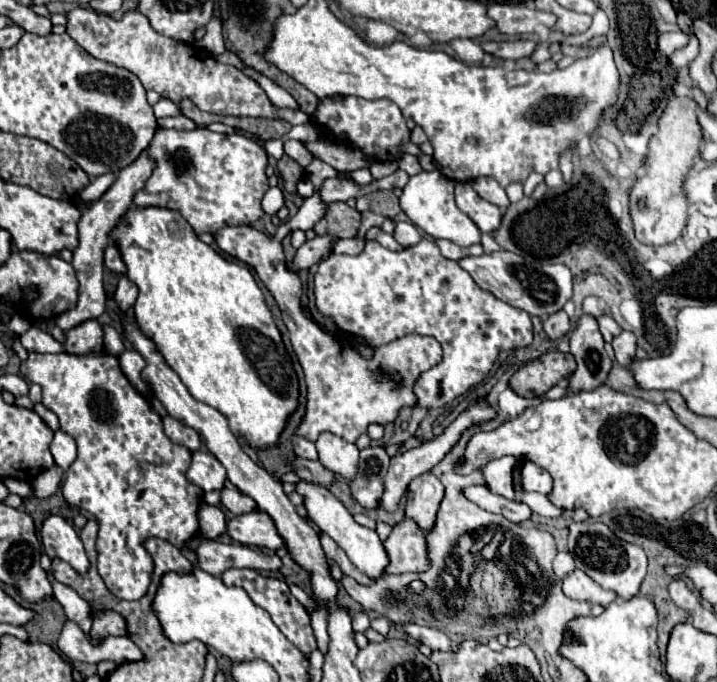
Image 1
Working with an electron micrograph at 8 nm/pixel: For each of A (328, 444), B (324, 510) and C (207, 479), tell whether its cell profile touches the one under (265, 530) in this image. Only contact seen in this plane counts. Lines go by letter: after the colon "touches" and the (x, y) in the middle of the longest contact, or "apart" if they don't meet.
A: apart
B: apart
C: apart

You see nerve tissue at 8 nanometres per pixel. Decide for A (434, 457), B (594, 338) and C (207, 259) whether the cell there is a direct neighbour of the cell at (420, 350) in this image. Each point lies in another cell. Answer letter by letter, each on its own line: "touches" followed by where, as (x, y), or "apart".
A: apart
B: apart
C: touches (244, 263)

